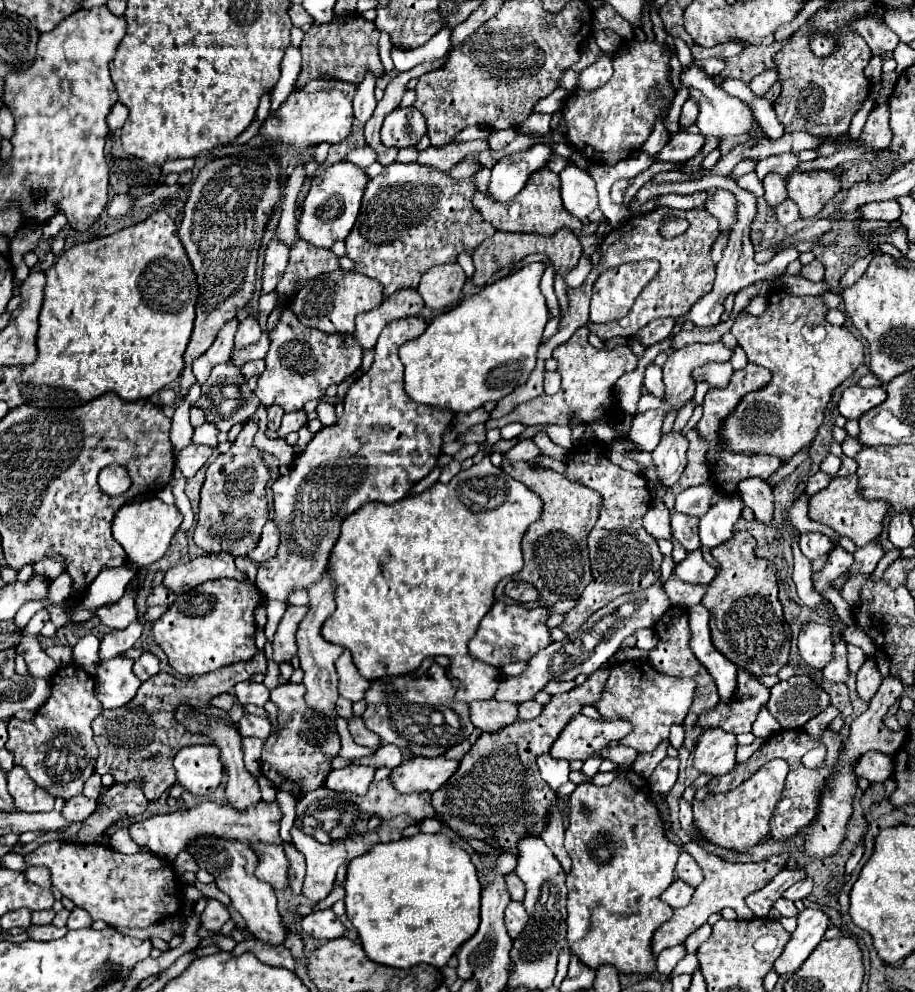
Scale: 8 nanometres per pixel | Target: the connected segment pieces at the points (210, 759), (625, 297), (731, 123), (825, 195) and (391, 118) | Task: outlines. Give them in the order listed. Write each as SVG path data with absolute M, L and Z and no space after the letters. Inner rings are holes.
M186 746L178 750L174 758L176 778L192 794L212 794L224 774L224 766L220 762L220 750L210 746Z
M646 260L646 262L634 262L634 264L622 264L618 268L602 272L602 276L594 284L594 296L592 296L592 306L590 306L590 322L612 322L618 318L624 318L642 288L656 276L658 272L658 262L656 260Z
M692 64L688 70L684 70L680 74L680 82L684 86L688 86L690 98L700 104L700 114L698 114L696 126L700 128L700 132L704 136L718 136L718 138L722 138L722 136L740 136L740 134L746 134L746 136L752 136L752 138L766 136L762 132L760 124L752 118L752 112L748 110L748 106L742 100L726 94L722 88L714 86L714 82L696 64Z
M830 170L794 172L788 176L788 196L798 204L800 218L816 216L840 190L840 174Z
M396 108L384 118L380 140L388 148L410 148L426 136L426 118L416 108Z

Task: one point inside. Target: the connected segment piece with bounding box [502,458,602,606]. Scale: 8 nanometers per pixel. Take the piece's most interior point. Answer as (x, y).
(556, 561)

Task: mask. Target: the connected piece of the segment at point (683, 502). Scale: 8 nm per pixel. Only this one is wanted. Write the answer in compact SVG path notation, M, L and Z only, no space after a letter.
M710 484L688 488L688 490L684 490L676 496L676 506L674 508L676 508L676 512L702 518L710 508L712 494L714 494L714 488L710 488Z

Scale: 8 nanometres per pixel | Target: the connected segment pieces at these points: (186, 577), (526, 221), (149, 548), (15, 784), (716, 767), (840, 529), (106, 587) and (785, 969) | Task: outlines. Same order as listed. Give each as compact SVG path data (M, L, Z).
M214 552L202 554L190 562L176 564L164 576L166 588L174 588L176 594L182 594L206 580L214 578L246 578L246 574L238 572L234 566L234 556L230 552Z
M546 168L546 172L536 170L534 176L528 178L526 186L520 190L520 194L510 204L488 202L488 198L482 192L476 192L476 198L472 198L472 206L480 212L480 216L488 224L492 224L496 230L502 230L502 232L534 232L534 234L551 236L560 228L570 228L570 230L582 228L582 222L576 216L570 216L562 208L560 178L558 178L558 174L550 172L548 168Z
M150 498L150 500L140 500L140 502L122 506L114 514L112 536L126 550L130 564L150 566L166 554L170 540L178 532L180 524L182 524L182 514L174 504L166 504L160 498Z
M14 766L8 772L8 788L14 798L14 806L22 812L50 812L54 810L54 796L38 788L24 768Z
M708 728L694 748L694 768L704 774L722 776L736 766L736 736L722 728Z
M856 474L830 480L830 484L810 498L810 518L822 522L836 530L840 536L848 536L858 548L866 546L874 536L880 536L884 516L888 514L890 504L886 500L866 500L858 494Z
M126 564L122 568L102 570L98 574L98 578L90 584L90 588L82 600L80 612L72 612L72 620L84 622L84 620L92 618L100 606L108 606L108 604L118 602L132 578L134 578L134 568L130 564Z
M804 910L798 914L798 928L794 930L790 942L784 946L784 952L774 962L774 970L778 976L794 974L804 960L812 954L812 950L822 942L822 936L828 928L830 920L820 910Z

